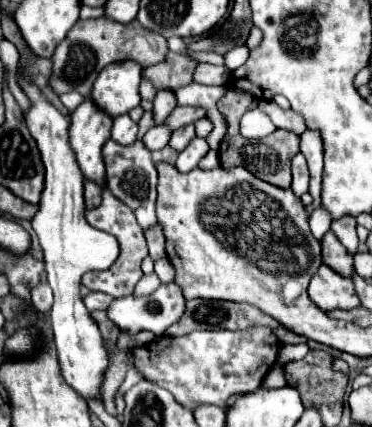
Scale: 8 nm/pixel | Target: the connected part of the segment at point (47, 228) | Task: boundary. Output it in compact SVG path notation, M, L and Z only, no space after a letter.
M19 81L23 93L31 99L33 107L25 113L25 121L27 127L33 135L33 139L37 141L37 147L41 151L41 161L45 165L45 187L41 193L41 201L39 201L39 211L35 213L35 217L31 219L31 225L39 237L39 243L43 247L45 253L45 271L47 271L47 283L53 289L55 295L55 303L51 309L51 325L53 325L53 335L55 335L55 343L57 343L57 359L61 365L61 375L65 377L65 381L85 399L89 397L99 397L101 395L101 385L103 385L103 373L107 369L107 349L103 347L103 337L99 331L97 321L91 317L91 311L83 305L83 297L81 297L81 277L83 273L91 271L91 269L107 269L119 255L119 243L115 241L115 237L93 229L87 221L85 221L85 209L83 209L83 175L77 167L75 155L69 147L69 139L67 139L67 129L69 129L69 119L63 117L51 103L45 101L43 93L27 81Z

